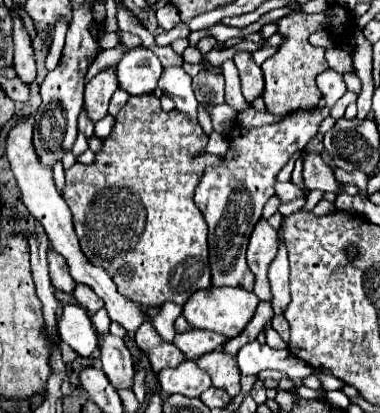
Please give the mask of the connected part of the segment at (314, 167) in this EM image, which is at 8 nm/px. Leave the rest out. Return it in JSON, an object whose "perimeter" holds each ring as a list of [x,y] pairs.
{"perimeter":[[[307,151],[303,157],[303,179],[309,191],[313,189],[321,189],[321,191],[329,191],[339,195],[341,183],[333,177],[333,171],[325,165],[325,161],[321,159],[319,153]]]}

